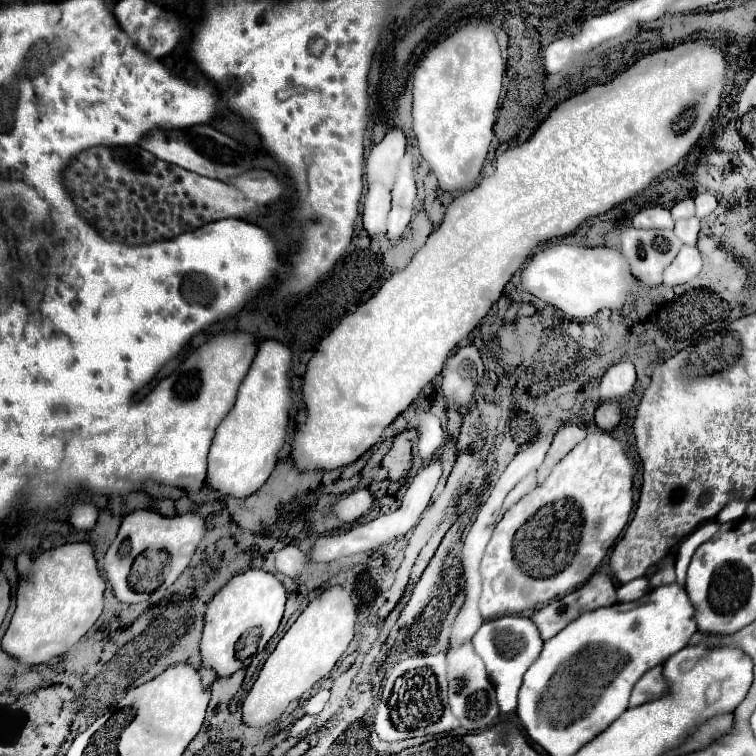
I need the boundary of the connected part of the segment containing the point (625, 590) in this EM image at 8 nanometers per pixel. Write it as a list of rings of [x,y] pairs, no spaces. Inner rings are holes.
[[[640,577],[640,579],[634,579],[630,583],[624,583],[617,588],[617,601],[618,602],[631,602],[640,599],[644,593],[650,591],[650,585],[648,585],[648,579],[646,577]]]

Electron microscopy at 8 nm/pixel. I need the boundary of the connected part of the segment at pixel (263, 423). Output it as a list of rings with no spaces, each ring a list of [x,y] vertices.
[[[262,341],[260,343],[258,353],[256,353],[256,357],[252,361],[252,367],[250,367],[248,375],[244,377],[244,381],[240,385],[236,405],[224,417],[224,421],[218,425],[216,435],[212,439],[212,445],[210,445],[206,485],[212,487],[214,491],[218,491],[222,495],[232,495],[236,499],[246,499],[248,495],[256,493],[264,485],[268,475],[272,473],[272,469],[276,465],[276,455],[282,449],[284,439],[286,439],[288,409],[292,405],[290,379],[286,375],[290,371],[290,363],[292,363],[292,355],[290,355],[288,347],[284,347],[282,343],[276,343],[276,341]]]

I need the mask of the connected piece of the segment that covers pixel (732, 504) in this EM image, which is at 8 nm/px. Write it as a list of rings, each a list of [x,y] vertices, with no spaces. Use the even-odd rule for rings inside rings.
[[[732,497],[732,499],[720,509],[720,513],[716,515],[716,521],[718,521],[718,523],[728,523],[728,521],[734,521],[734,519],[742,519],[744,513],[746,513],[746,505],[748,505],[746,499]]]

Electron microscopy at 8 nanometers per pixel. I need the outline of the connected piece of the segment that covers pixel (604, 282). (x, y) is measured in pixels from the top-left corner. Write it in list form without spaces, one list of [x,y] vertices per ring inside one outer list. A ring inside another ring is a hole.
[[[552,245],[530,257],[528,267],[520,275],[522,291],[538,297],[540,301],[564,311],[576,321],[594,317],[600,309],[620,309],[632,289],[632,275],[628,261],[616,249],[606,247],[578,247],[578,245]]]

